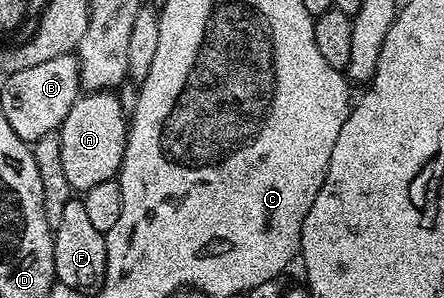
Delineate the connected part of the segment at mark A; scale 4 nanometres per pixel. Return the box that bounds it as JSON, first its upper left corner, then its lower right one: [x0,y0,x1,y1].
[58,91,129,193]

